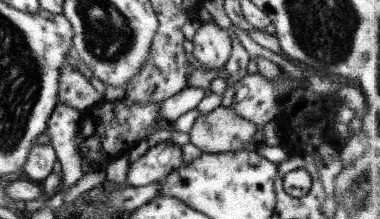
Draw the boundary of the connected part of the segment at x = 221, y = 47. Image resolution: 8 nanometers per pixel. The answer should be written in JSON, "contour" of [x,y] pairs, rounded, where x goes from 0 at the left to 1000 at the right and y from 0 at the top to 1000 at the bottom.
{"contour":[[[566,100],[526,114],[513,146],[508,251],[553,320],[576,320],[595,297],[611,228],[605,160]]]}

